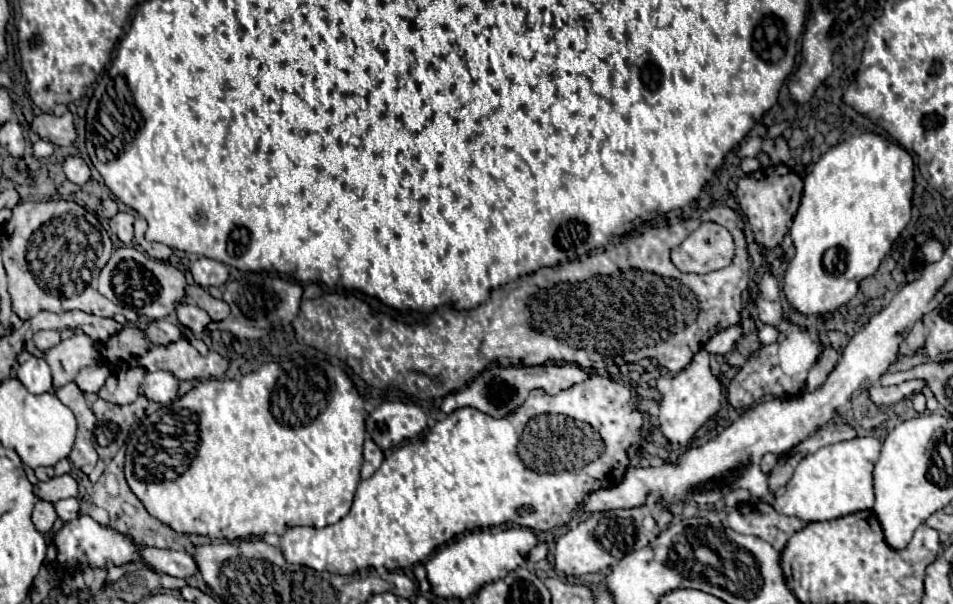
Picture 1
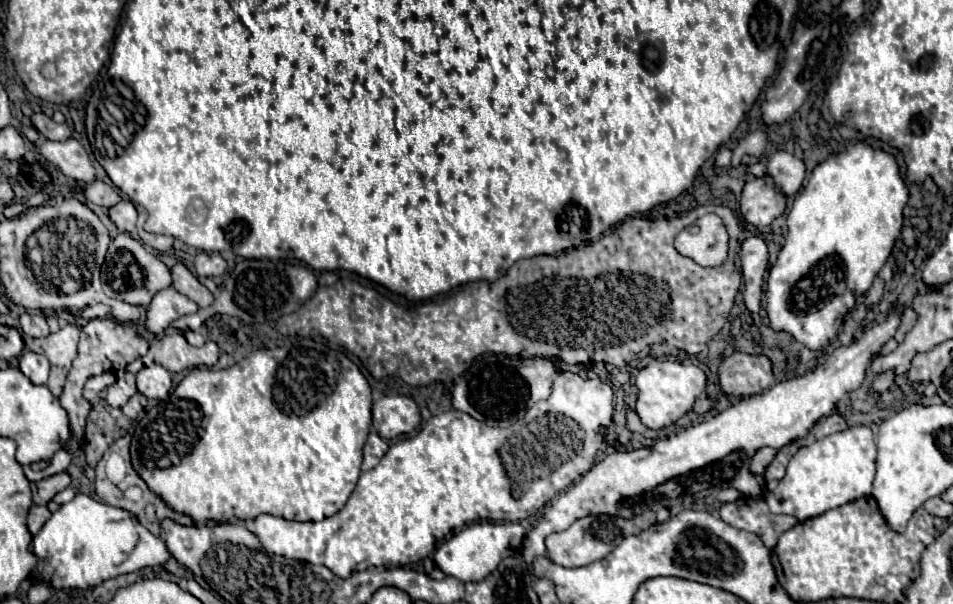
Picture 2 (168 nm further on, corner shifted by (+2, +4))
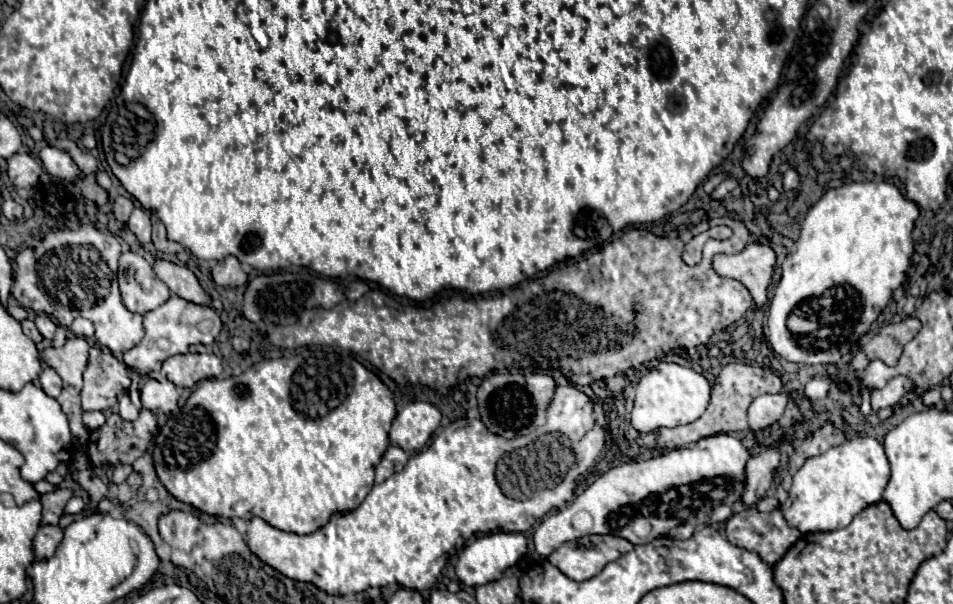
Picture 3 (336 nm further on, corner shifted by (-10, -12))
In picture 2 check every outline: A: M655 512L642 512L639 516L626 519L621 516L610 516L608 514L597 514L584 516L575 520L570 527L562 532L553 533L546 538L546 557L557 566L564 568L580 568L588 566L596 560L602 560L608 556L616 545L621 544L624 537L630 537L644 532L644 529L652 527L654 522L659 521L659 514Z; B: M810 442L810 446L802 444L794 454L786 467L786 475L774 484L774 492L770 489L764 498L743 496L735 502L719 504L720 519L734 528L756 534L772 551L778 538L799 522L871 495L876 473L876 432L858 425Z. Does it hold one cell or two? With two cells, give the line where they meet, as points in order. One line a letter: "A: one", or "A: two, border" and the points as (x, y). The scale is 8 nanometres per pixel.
A: one
B: two, border (764, 498), (771, 511), (793, 515), (799, 521)

